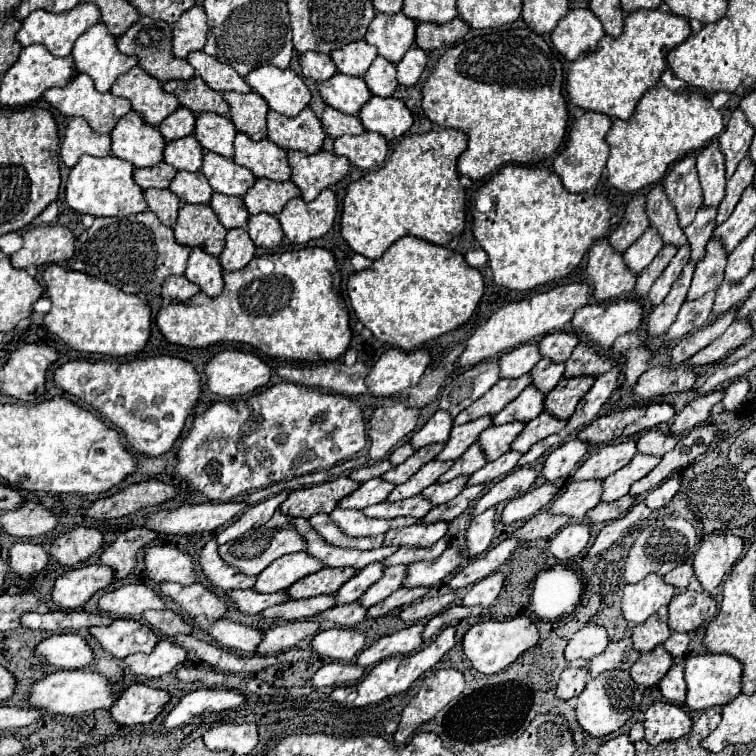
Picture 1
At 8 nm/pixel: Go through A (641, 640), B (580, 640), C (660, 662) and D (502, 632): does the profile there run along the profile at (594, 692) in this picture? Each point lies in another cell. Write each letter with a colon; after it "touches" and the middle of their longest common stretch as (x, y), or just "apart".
A: apart
B: apart
C: touches (633, 678)
D: apart

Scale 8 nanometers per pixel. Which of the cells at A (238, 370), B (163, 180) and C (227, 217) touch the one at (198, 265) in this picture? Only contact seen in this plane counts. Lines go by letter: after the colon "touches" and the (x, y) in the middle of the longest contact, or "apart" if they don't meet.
A: apart
B: apart
C: apart

